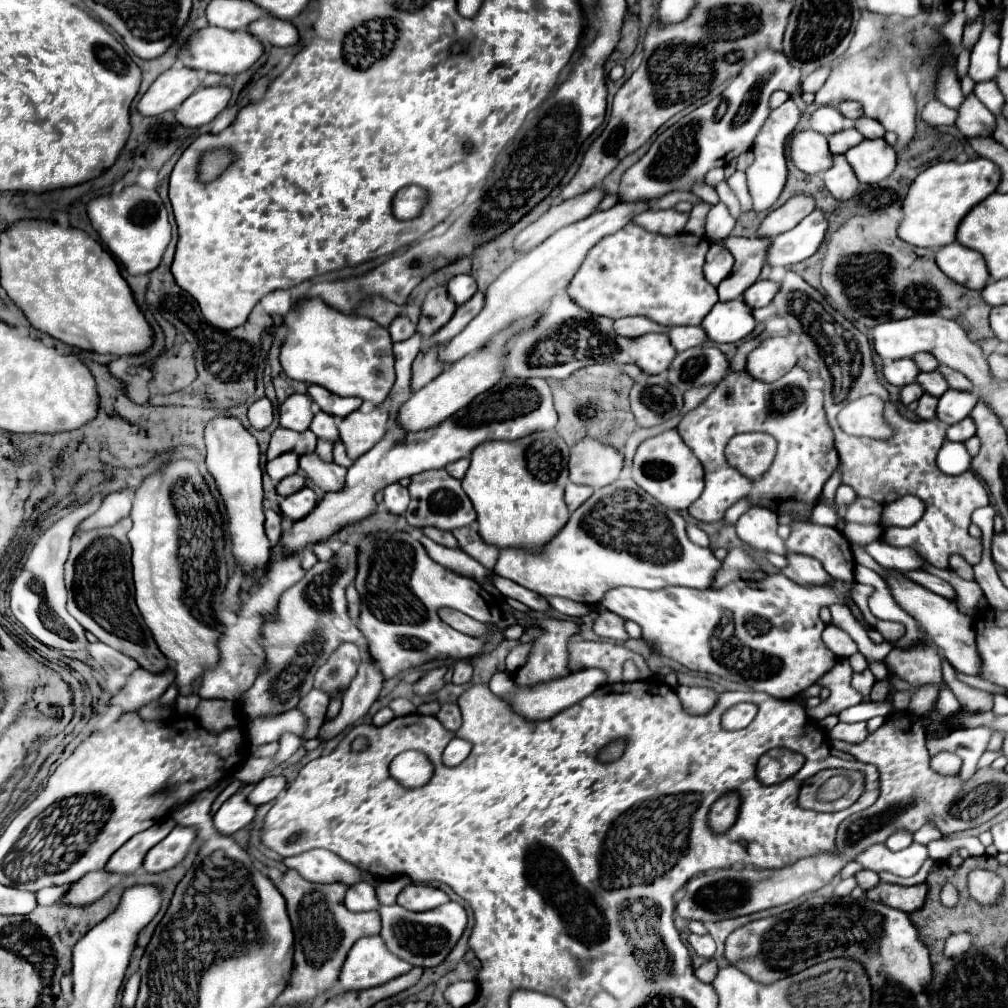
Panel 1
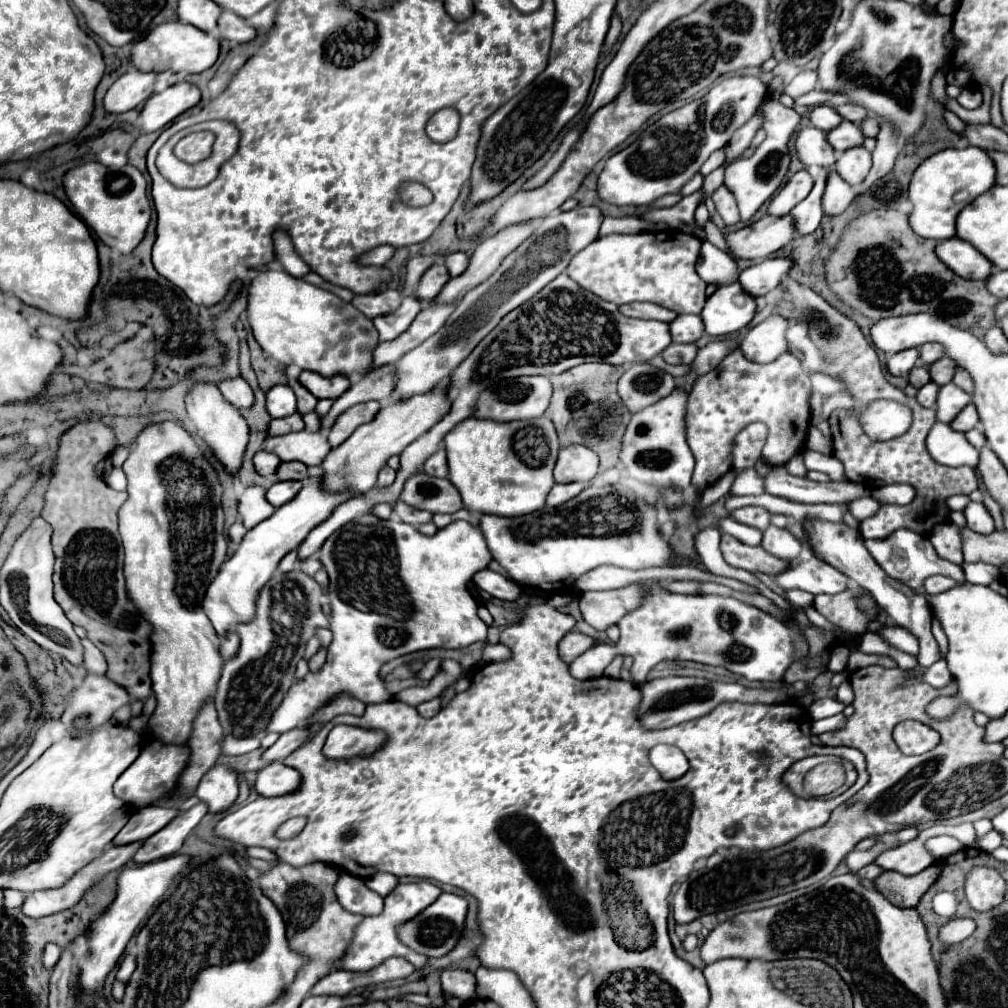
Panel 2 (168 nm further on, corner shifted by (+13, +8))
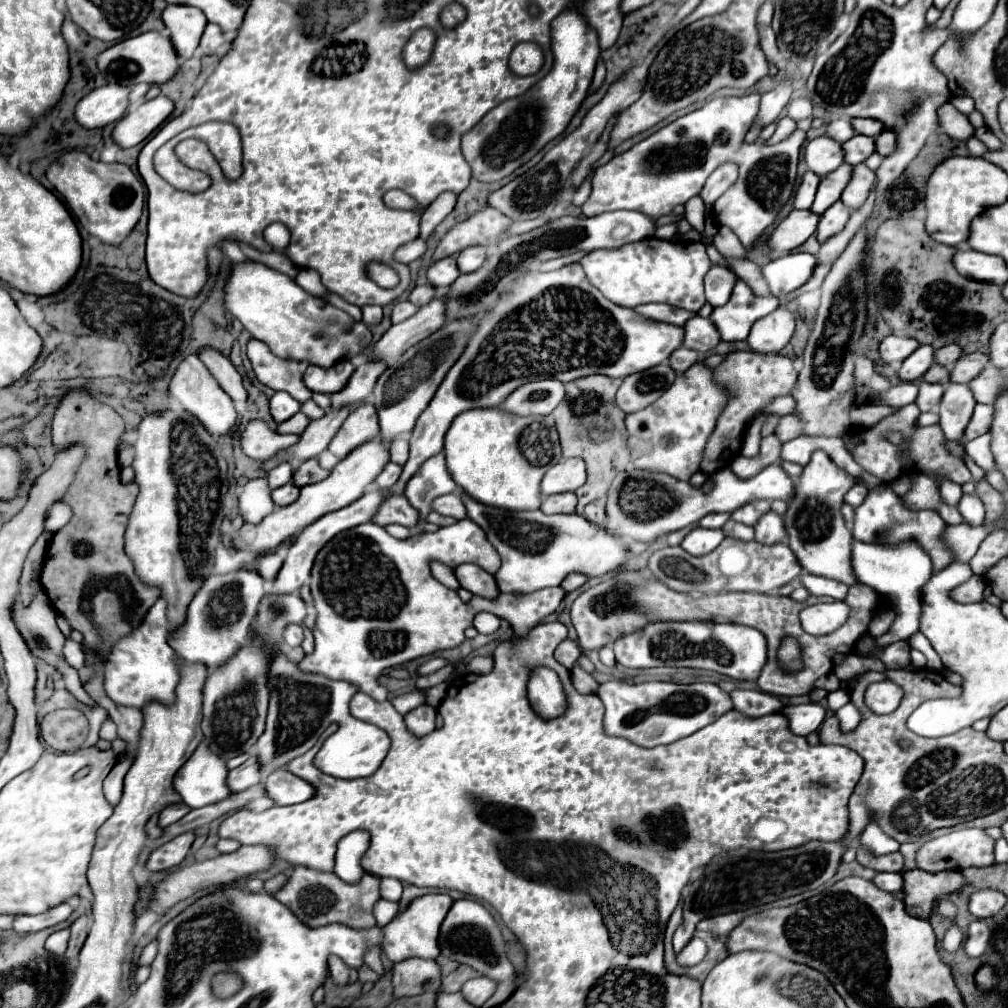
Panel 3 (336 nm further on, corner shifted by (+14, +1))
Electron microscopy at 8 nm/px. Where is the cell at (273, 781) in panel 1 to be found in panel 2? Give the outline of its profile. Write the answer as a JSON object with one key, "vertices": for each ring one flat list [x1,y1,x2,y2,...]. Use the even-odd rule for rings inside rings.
{"vertices":[[274,762,266,768,262,768,256,774,256,782,254,788,260,796,284,796,294,792,300,786,300,772,282,764,282,762]]}

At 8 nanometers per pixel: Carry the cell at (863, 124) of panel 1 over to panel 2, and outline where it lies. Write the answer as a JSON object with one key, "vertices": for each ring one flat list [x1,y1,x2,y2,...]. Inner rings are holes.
{"vertices":[[872,114,860,124,860,128,862,128,862,132,864,132,866,138,876,138,878,136,878,120]]}

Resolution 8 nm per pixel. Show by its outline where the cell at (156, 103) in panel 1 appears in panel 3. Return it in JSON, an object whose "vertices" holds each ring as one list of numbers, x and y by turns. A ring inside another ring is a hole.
{"vertices":[[111,83,95,89,77,103,75,117,87,129,99,129,119,121,129,107,129,89]]}

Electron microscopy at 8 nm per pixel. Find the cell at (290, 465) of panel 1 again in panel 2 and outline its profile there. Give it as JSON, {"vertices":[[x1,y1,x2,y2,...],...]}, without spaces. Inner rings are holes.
{"vertices":[[256,452,254,456,254,466,256,466,256,472,262,474,262,476,272,476,276,474,278,466,280,466,280,458,276,454,270,454,270,452]]}

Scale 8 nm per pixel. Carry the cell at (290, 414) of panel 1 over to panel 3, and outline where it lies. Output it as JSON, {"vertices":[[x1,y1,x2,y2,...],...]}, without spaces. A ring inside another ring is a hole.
{"vertices":[[277,391,271,397,271,415,275,419,275,423,283,423,285,419,291,419,297,411,299,411,299,401,295,401,289,393,285,391]]}

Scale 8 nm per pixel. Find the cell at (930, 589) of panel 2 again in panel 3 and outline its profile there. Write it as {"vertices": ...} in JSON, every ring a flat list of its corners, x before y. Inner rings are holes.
{"vertices":[[973,575,967,583,955,587,951,591,951,597,959,603,975,603,975,601,983,599,983,591,985,591,985,579]]}

